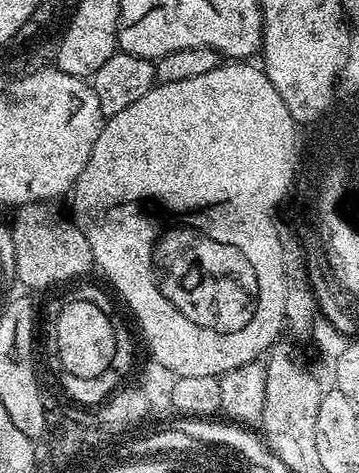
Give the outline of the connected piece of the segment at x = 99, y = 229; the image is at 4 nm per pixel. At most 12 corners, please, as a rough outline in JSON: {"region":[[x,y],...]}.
{"region":[[226,61],[109,116],[72,218],[152,359],[287,322],[280,93]]}

